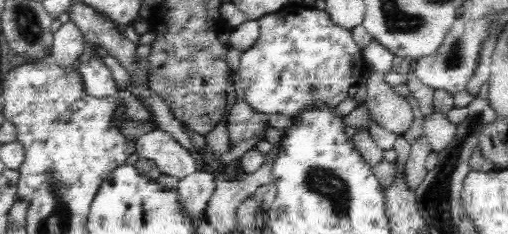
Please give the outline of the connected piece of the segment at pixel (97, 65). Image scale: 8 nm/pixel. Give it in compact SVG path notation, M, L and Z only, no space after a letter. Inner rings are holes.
M86 42L86 47L90 48L90 60L79 64L79 73L84 83L84 91L94 98L110 98L115 96L119 88L112 77L110 69L104 65L98 55L94 53L92 43Z

